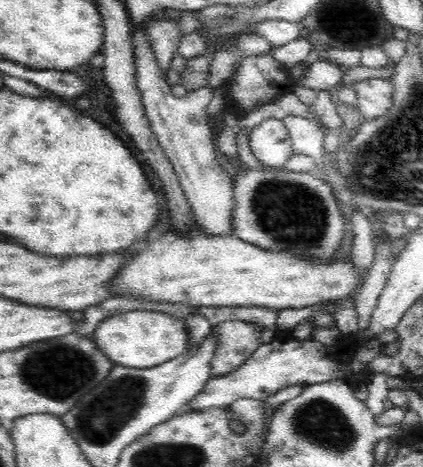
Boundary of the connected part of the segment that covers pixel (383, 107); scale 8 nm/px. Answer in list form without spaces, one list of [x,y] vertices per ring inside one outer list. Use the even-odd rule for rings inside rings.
[[[372,78],[352,85],[356,91],[356,107],[365,120],[378,118],[392,106],[394,85],[388,79]]]

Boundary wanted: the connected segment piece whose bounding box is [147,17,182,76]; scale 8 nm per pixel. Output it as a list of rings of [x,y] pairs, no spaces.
[[[159,17],[147,25],[147,34],[152,43],[152,51],[165,76],[165,69],[171,66],[172,56],[177,52],[182,33],[177,22],[170,18]]]

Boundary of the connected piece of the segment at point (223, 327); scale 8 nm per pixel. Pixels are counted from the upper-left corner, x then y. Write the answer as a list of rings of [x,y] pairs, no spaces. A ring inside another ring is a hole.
[[[228,320],[213,328],[216,335],[216,352],[212,356],[214,377],[236,370],[262,346],[260,335],[265,328],[250,324],[247,320]]]

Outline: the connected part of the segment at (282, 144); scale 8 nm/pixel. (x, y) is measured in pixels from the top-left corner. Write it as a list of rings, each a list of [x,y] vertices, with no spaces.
[[[267,118],[258,123],[249,134],[250,150],[267,168],[285,168],[295,154],[288,129],[279,118]]]

